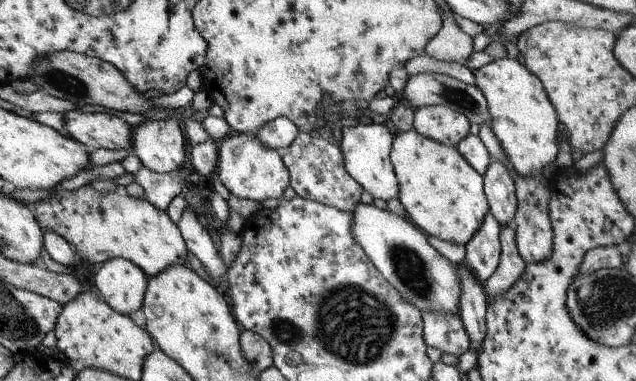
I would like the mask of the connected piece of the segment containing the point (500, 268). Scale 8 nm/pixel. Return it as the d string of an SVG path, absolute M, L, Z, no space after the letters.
M512 224L502 225L499 229L497 267L482 284L487 300L503 295L517 281L525 265L515 247Z

